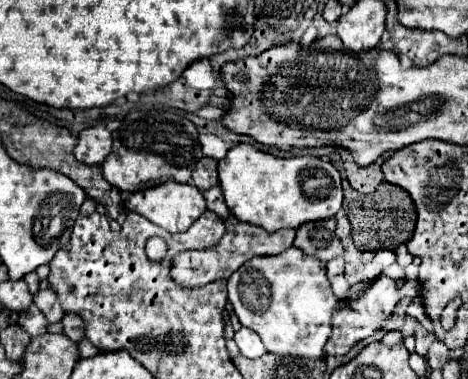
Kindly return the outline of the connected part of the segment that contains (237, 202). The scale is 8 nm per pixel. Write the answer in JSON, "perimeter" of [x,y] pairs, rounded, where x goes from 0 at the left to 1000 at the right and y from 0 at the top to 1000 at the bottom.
{"perimeter":[[[509,377],[474,425],[466,425],[466,467],[496,567],[568,609],[594,609],[607,599],[632,604],[654,583],[701,578],[731,546],[722,446],[705,425],[667,409],[603,420],[564,404],[534,377]]]}

